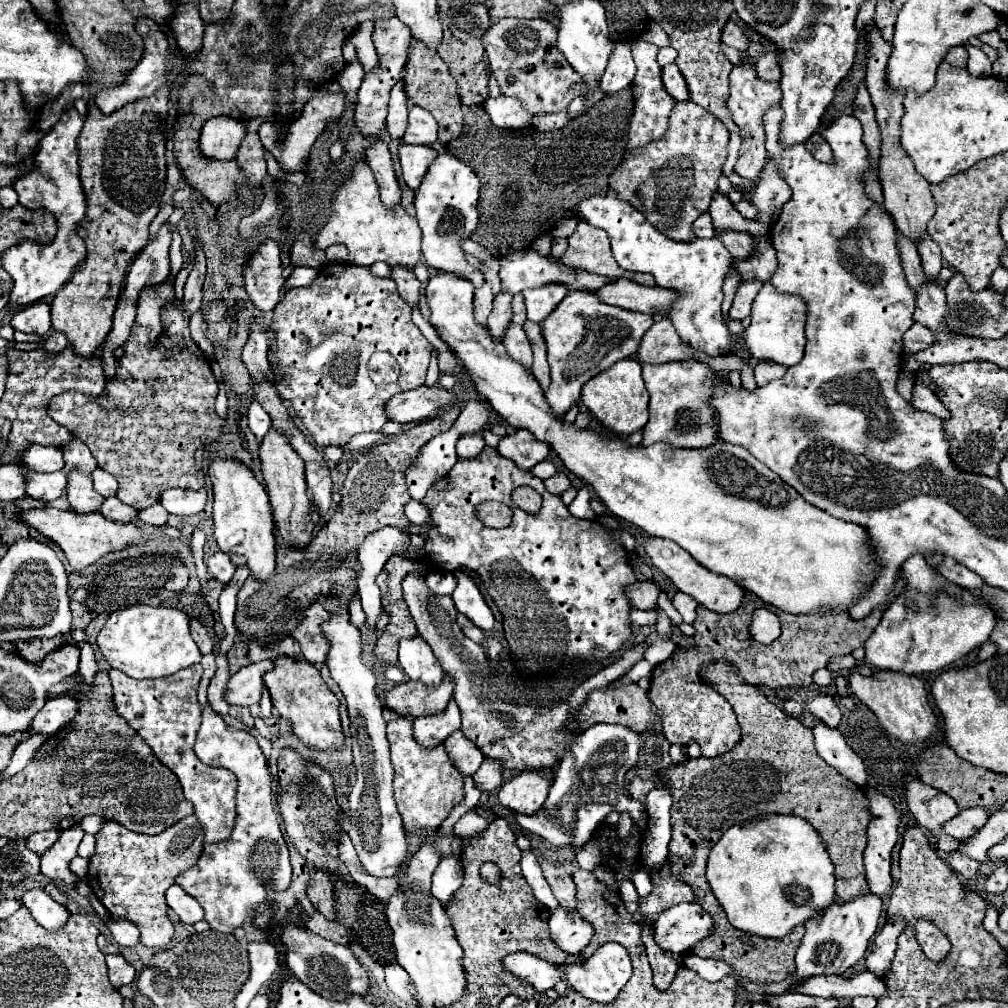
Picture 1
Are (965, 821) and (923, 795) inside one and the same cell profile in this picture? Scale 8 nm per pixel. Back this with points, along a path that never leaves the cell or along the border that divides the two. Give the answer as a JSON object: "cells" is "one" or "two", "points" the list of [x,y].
{"cells":"two","points":[[960,841],[957,838],[954,838],[953,836],[946,834],[943,831],[943,827],[946,822],[952,821],[961,812],[961,810]]}

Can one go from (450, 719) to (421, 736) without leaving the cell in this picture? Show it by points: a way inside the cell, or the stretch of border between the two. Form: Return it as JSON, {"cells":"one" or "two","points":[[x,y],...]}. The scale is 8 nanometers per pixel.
{"cells":"one","points":[[424,733]]}

